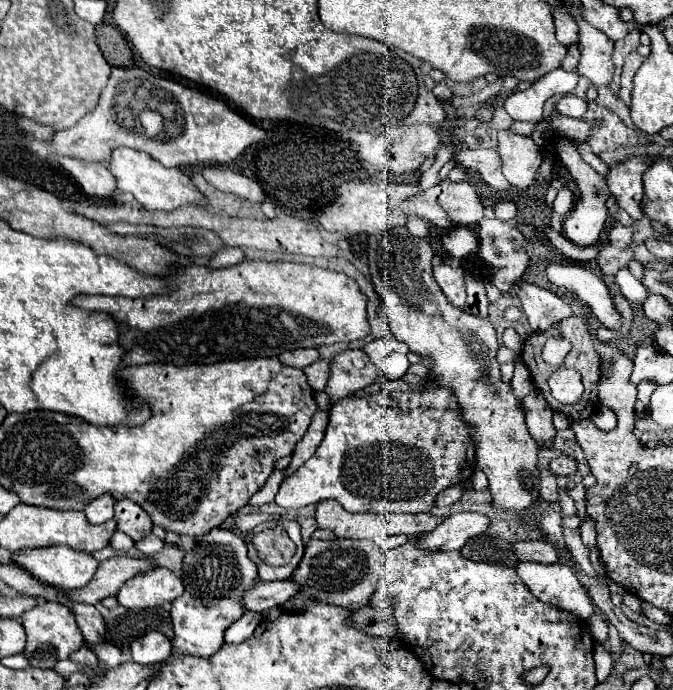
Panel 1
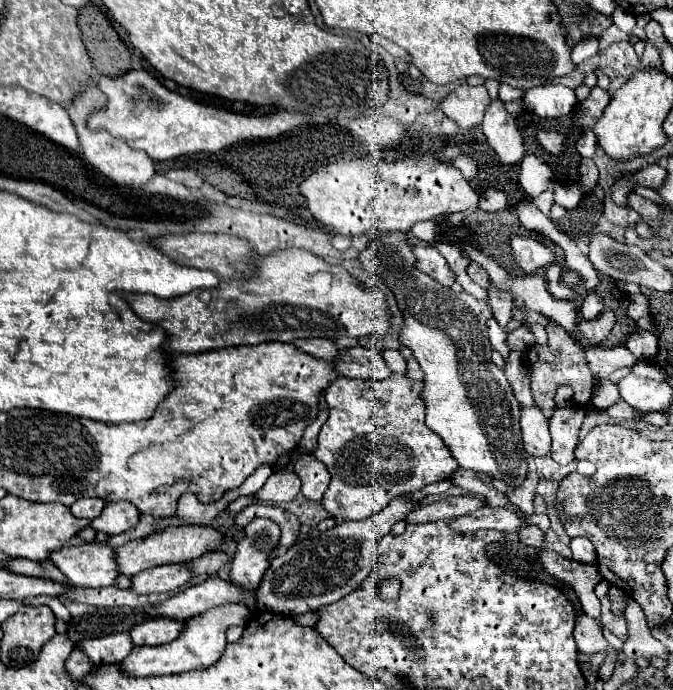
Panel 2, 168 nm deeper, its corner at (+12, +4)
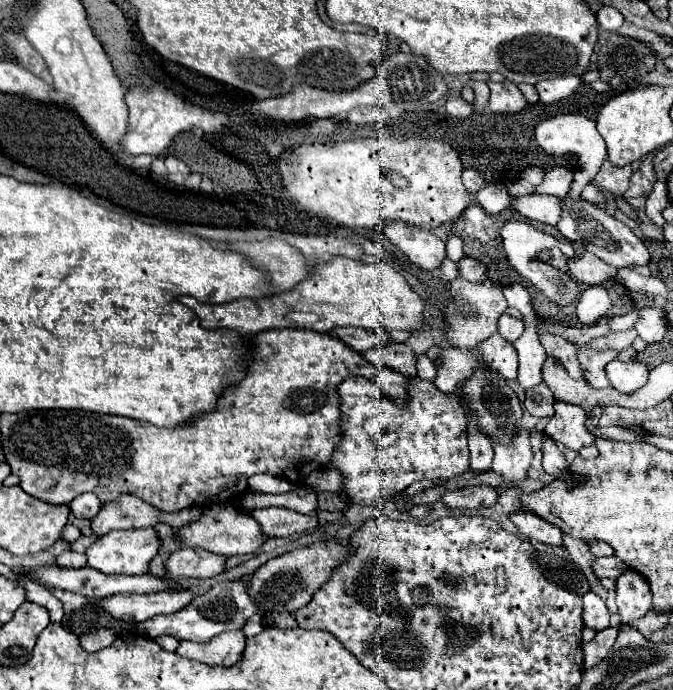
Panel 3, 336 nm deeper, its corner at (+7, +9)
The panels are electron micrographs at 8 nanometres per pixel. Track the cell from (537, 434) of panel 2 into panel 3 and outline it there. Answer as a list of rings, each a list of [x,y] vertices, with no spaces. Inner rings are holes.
[[[543,435],[545,441],[543,441],[543,469],[553,475],[553,477],[559,477],[559,479],[565,479],[567,483],[581,483],[581,475],[573,475],[573,471],[569,471],[569,463],[565,459],[565,455],[557,449],[555,441],[549,437],[549,435]]]

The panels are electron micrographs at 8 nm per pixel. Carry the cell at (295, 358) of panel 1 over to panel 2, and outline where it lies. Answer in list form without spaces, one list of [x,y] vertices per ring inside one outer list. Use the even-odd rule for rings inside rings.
[[[310,338],[310,340],[294,340],[292,342],[298,350],[314,356],[314,358],[322,358],[322,360],[334,360],[338,356],[338,350],[334,346],[332,340],[328,338]]]

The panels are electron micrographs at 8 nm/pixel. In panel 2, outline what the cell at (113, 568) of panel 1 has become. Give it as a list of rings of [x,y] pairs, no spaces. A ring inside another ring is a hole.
[[[190,526],[190,528],[168,528],[162,534],[154,534],[148,538],[132,540],[120,548],[114,548],[114,560],[116,560],[116,572],[122,576],[134,576],[146,568],[162,566],[162,564],[180,564],[192,558],[202,556],[204,552],[218,550],[222,544],[222,536],[212,526]]]

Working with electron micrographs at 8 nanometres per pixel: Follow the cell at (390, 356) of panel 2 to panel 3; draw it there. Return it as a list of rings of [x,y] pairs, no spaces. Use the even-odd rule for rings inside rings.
[[[417,355],[417,375],[419,375],[421,379],[435,381],[435,377],[437,377],[437,367],[435,367],[435,363],[433,363],[427,355]]]

